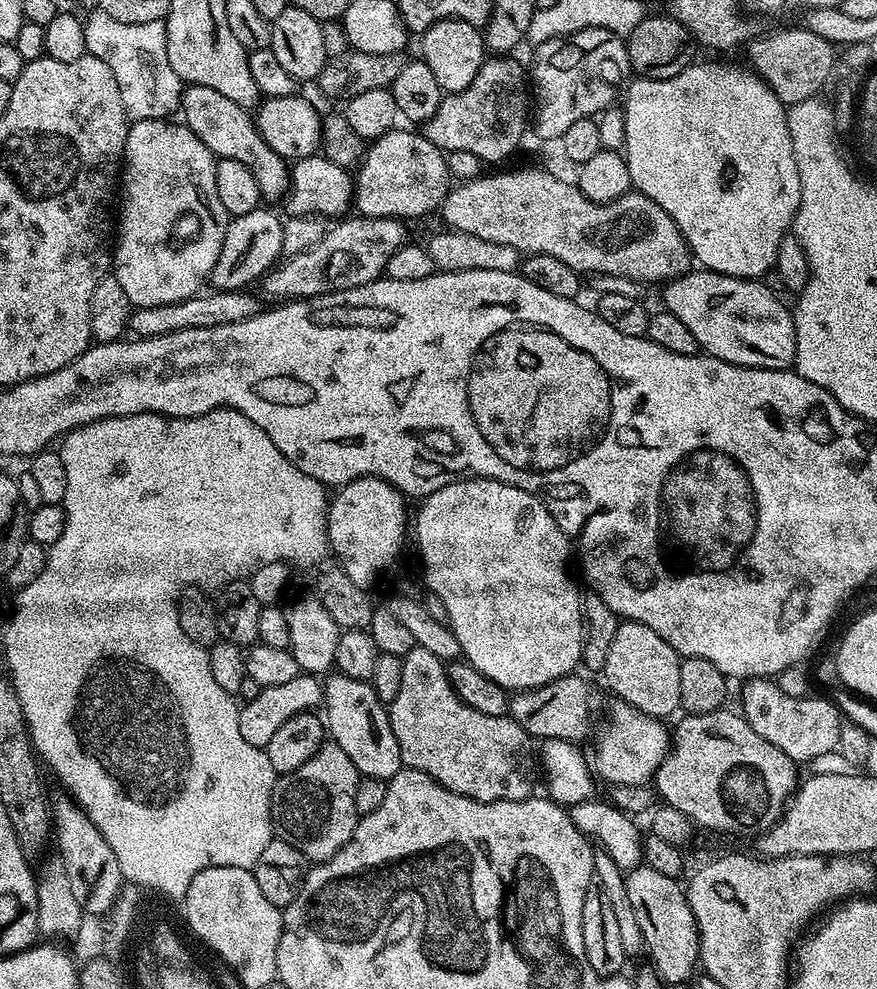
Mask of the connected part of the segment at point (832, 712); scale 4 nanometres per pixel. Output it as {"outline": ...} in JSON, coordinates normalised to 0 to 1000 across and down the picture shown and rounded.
{"outline":[[[863,686],[847,693],[844,708],[848,711],[846,723],[856,736],[873,750],[887,754],[892,762],[909,770],[924,770],[933,766],[933,762],[946,762],[959,755],[958,730],[960,723],[948,707],[934,708],[929,702],[914,706],[894,704],[885,693],[884,687]]]}

